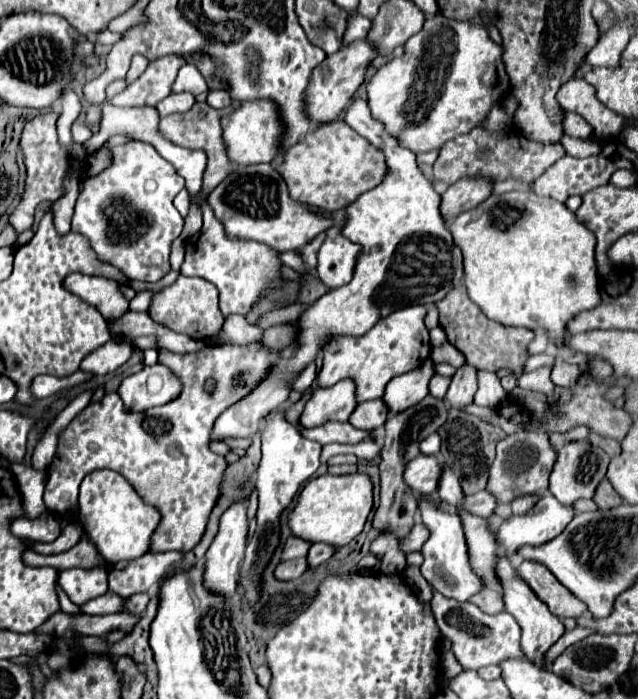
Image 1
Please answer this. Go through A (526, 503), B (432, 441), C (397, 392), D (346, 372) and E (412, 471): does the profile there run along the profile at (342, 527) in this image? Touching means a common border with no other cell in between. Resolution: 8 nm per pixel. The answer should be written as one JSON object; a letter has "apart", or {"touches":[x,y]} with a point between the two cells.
{"A":"apart","B":"apart","C":"apart","D":"apart","E":"apart"}

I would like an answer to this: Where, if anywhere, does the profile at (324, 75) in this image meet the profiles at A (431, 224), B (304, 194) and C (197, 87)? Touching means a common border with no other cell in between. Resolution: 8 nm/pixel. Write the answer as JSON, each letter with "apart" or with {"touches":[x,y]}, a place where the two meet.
{"A":{"touches":[347,106]},"B":{"touches":[327,122]},"C":"apart"}

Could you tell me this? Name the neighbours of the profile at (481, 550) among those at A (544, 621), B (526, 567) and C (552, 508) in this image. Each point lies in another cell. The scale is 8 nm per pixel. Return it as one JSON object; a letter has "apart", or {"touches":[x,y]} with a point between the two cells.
{"A":{"touches":[496,573]},"B":"apart","C":{"touches":[497,541]}}

